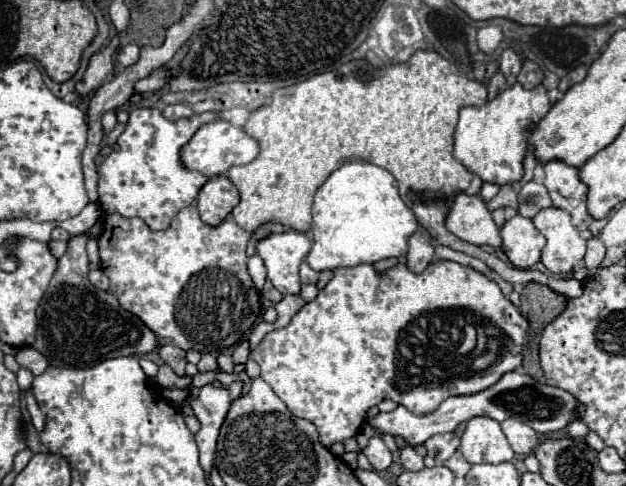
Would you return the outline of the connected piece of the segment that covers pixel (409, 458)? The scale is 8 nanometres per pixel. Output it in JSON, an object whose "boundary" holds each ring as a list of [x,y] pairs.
{"boundary":[[[414,448],[400,450],[400,458],[402,458],[404,470],[422,470],[424,468],[424,460],[422,460],[422,456],[418,456],[414,452]]]}

